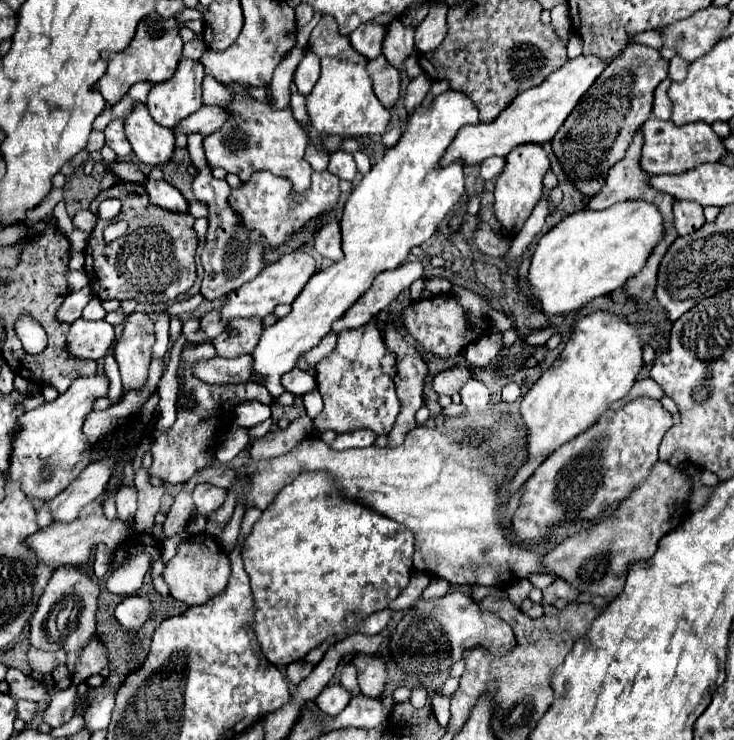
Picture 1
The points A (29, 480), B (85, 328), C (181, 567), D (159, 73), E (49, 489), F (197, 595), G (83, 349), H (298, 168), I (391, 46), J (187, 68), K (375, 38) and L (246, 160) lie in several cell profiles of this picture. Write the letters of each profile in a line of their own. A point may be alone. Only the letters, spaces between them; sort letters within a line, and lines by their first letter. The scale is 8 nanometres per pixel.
A E
B G
C F
D
H L
I
J
K

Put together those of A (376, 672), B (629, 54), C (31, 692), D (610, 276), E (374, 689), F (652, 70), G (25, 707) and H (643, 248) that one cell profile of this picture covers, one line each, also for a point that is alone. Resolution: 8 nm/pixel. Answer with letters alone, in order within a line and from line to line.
A E
B F
C
D H
G

